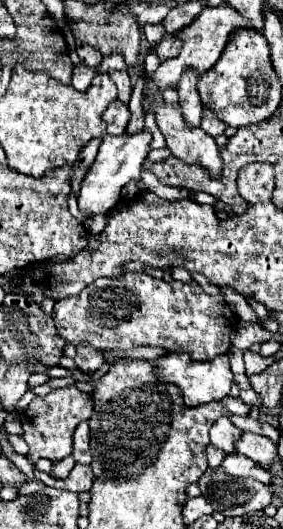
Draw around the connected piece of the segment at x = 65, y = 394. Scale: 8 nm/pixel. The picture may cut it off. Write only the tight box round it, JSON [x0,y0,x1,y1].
[20,387,92,463]

